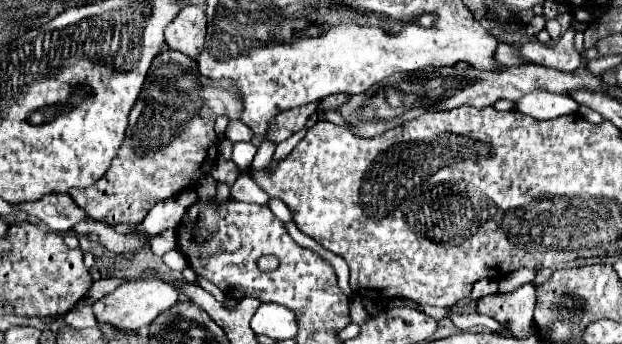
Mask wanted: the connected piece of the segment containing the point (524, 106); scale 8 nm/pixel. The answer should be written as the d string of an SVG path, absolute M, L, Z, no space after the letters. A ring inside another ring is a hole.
M533 90L517 102L517 110L537 120L551 120L551 118L559 118L559 116L577 112L579 104L571 96L565 96L565 94Z

